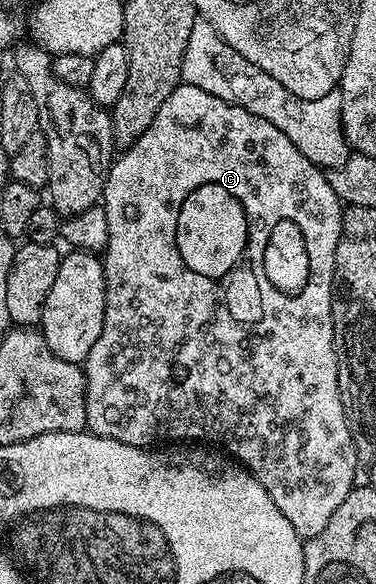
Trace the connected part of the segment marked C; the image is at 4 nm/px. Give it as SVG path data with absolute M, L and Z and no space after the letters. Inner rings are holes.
M181 82L179 87L162 101L162 109L154 113L150 129L134 141L134 145L123 148L115 156L108 169L108 180L104 186L102 206L106 222L110 224L110 241L102 252L104 276L106 277L106 317L104 328L94 341L94 349L85 357L82 364L86 377L86 419L87 430L93 435L101 435L126 445L151 448L169 441L203 441L223 449L240 466L245 467L253 477L274 497L274 505L282 509L286 521L294 525L294 533L307 541L318 537L334 509L346 501L356 479L358 460L352 444L352 434L342 409L342 397L338 389L338 361L334 345L334 321L332 320L332 300L336 277L336 250L340 240L340 230L344 224L342 204L334 193L327 174L315 167L303 153L282 133L274 129L270 121L250 113L233 103L206 93L194 85ZM291 225L296 227L302 240L302 257L307 258L307 274L302 276L300 287L284 287L272 281L268 275L268 245L274 241L276 227Z

